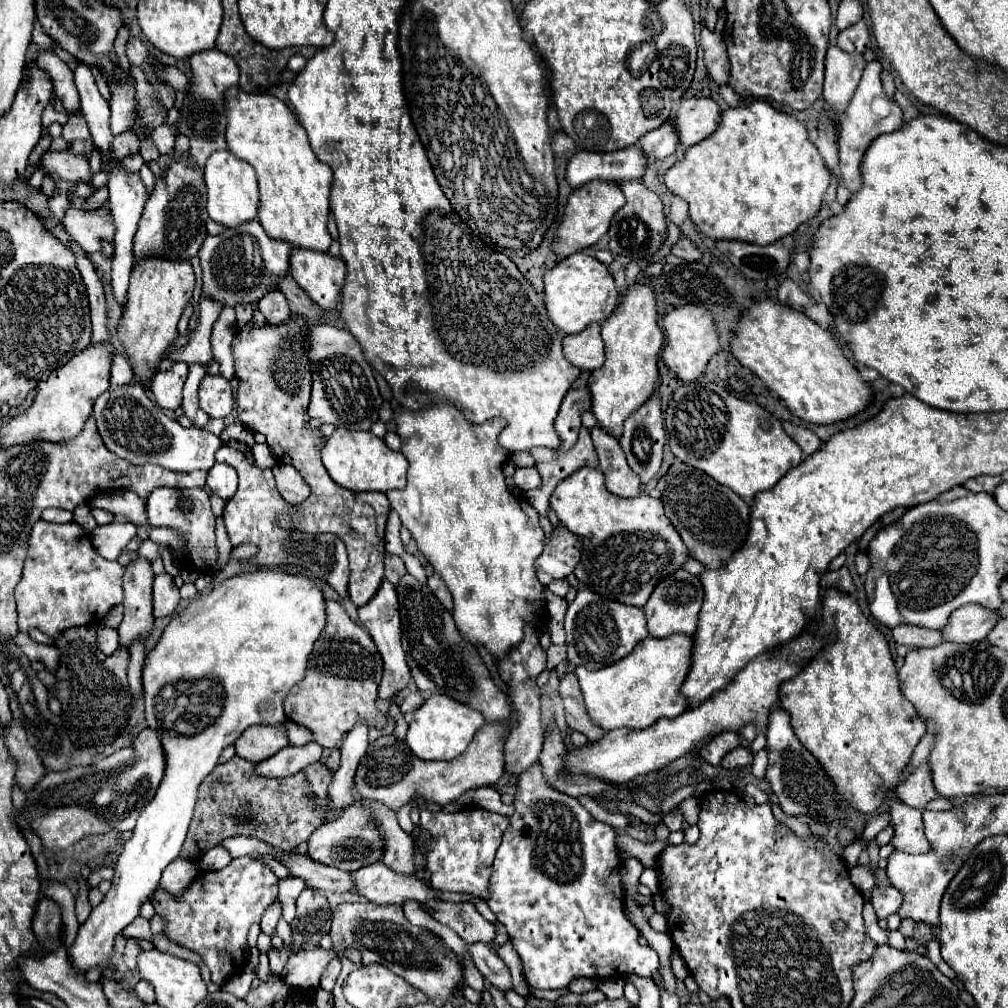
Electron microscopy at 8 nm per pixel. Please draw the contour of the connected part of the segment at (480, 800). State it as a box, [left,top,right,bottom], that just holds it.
[472,787,514,815]

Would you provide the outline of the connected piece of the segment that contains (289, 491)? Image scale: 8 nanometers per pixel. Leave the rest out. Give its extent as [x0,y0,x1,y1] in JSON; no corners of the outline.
[272,463,310,505]

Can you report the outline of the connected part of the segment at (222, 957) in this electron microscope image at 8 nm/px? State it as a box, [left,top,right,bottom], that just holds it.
[148,857,278,987]

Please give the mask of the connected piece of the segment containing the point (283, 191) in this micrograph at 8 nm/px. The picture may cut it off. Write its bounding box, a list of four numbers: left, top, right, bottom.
[224,87,332,251]

